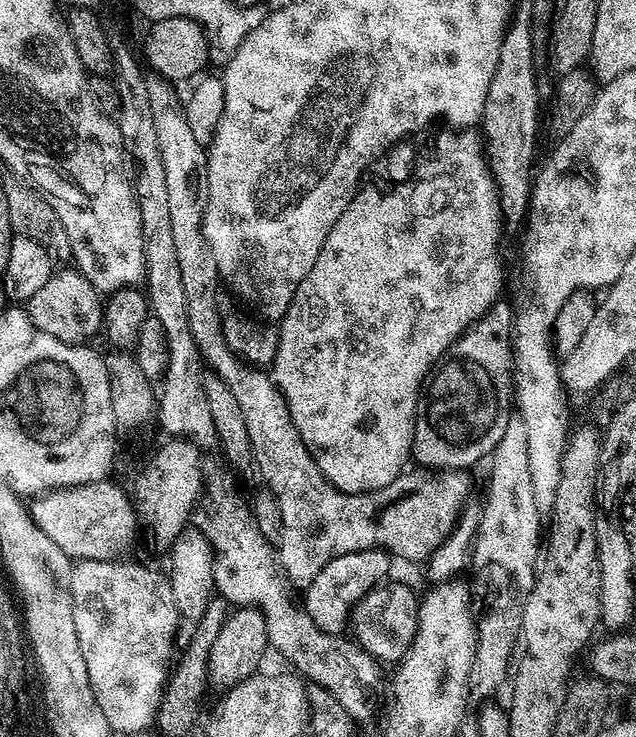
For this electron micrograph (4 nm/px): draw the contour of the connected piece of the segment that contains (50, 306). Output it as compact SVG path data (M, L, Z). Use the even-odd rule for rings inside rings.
M75 267L53 271L52 277L26 301L28 316L46 334L67 344L84 344L101 331L104 322L104 304L101 293Z

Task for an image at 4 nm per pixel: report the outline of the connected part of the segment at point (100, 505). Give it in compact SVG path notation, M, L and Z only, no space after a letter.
M105 478L102 480L95 480L89 484L76 484L72 488L58 488L47 494L41 495L39 498L33 499L30 504L30 511L32 514L32 521L37 524L46 534L46 538L50 538L57 546L58 550L62 550L73 561L77 560L114 560L119 561L123 552L128 552L132 548L132 543L136 540L136 520L138 522L138 509L134 503L133 497L128 496L116 484L111 484L111 479Z

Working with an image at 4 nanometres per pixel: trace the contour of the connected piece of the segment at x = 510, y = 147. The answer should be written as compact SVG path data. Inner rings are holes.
M513 19L510 27L504 35L504 44L500 47L500 61L494 70L494 78L490 82L490 90L486 94L486 106L484 107L484 115L482 117L482 139L486 145L486 155L489 159L489 167L492 169L492 177L496 179L496 193L500 195L500 211L502 213L502 220L505 225L518 224L521 222L523 216L525 219L526 211L530 206L531 199L531 185L533 183L532 158L536 148L536 76L532 70L532 28L524 20Z

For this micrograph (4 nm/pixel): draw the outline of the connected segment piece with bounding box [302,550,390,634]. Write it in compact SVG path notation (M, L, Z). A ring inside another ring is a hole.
M383 550L351 552L334 558L308 584L302 599L304 611L321 631L343 633L343 628L347 629L350 624L350 610L361 603L375 589L372 587L387 574L388 560L389 553Z

